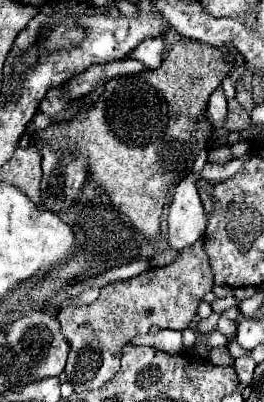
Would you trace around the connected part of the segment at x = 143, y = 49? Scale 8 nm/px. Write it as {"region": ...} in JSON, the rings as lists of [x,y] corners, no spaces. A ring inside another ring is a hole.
{"region":[[[148,38],[146,42],[140,42],[128,58],[134,58],[142,62],[146,68],[158,68],[164,56],[164,38]]]}

